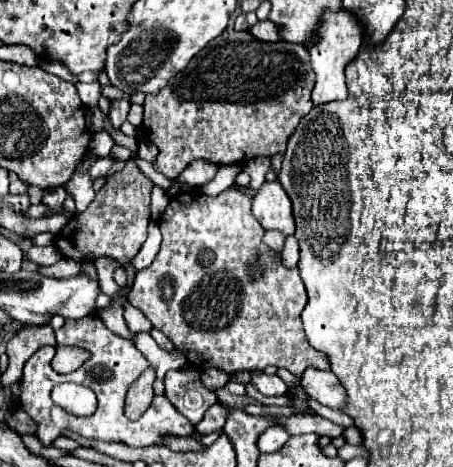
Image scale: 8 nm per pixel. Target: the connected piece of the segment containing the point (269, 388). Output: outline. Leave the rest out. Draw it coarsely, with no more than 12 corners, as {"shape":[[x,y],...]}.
{"shape":[[252,372],[252,386],[264,396],[282,396],[288,386],[274,374]]}

